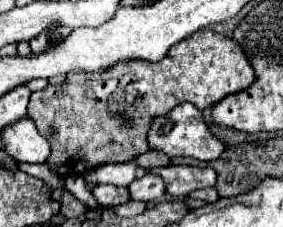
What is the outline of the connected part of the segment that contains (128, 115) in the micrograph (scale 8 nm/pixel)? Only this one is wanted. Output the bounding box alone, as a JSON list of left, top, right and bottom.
[28,30,256,174]

